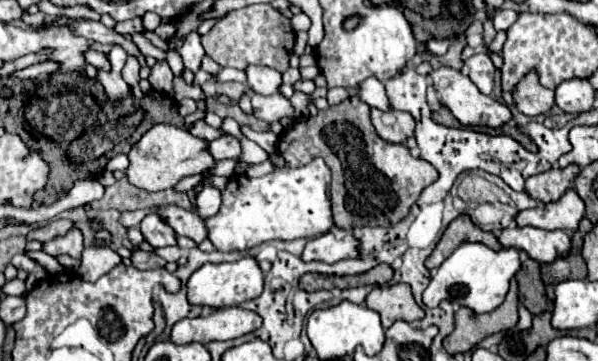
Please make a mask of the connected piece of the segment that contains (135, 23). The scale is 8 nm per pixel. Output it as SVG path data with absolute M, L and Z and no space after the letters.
M129 19L129 21L117 23L115 31L117 31L117 33L135 33L135 31L143 33L145 29L143 29L143 21L141 21L141 19Z

